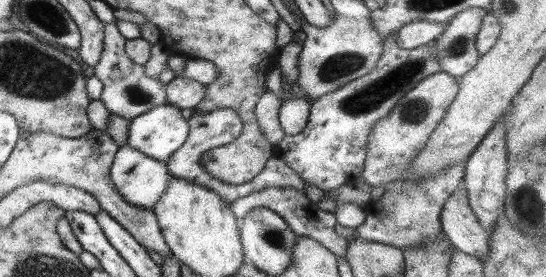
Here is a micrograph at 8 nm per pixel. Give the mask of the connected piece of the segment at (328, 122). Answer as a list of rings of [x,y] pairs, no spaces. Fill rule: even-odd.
[[[388,33],[383,40],[386,46],[368,74],[309,101],[309,115],[304,128],[298,134],[284,135],[275,144],[276,157],[283,160],[306,185],[327,192],[344,184],[354,184],[364,166],[364,147],[372,123],[388,114],[399,98],[412,90],[417,82],[440,71],[431,50],[433,42],[406,50],[394,44],[392,34]]]

